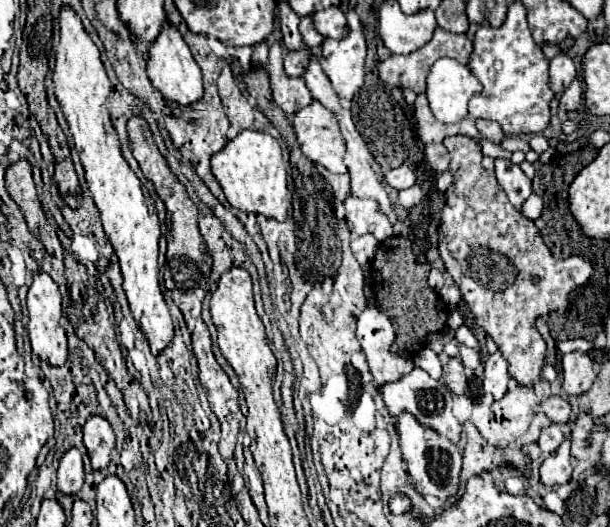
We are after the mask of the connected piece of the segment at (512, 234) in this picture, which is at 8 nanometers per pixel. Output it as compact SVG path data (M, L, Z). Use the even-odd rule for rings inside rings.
M451 136L445 138L443 144L451 154L451 174L453 184L445 192L445 206L441 210L439 224L439 254L445 264L445 270L451 274L453 282L461 288L463 300L473 312L477 324L495 340L503 358L509 362L509 374L525 386L533 386L541 378L541 368L545 360L545 340L535 328L535 320L541 314L557 312L565 314L571 308L571 292L579 286L585 286L593 274L593 266L581 256L569 256L565 260L557 260L551 256L545 246L537 226L517 212L507 194L499 186L495 172L489 172L481 166L481 148L475 138L469 136ZM533 278L539 278L539 284Z

